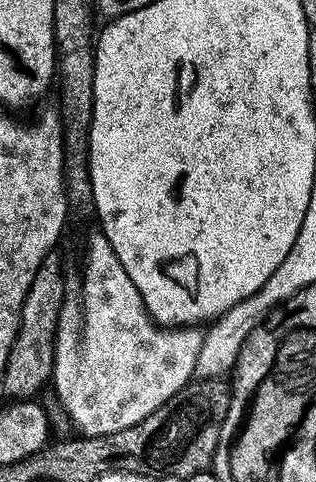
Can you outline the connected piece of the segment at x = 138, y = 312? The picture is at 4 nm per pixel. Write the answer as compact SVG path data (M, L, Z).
M95 234L90 237L86 248L80 295L67 295L58 315L52 387L69 416L69 423L74 423L82 436L110 436L116 430L136 426L136 422L148 418L185 384L191 383L203 333L194 326L178 326L167 330L155 323L146 310L146 303L142 301L142 291L128 277L120 258L116 258L105 236Z

